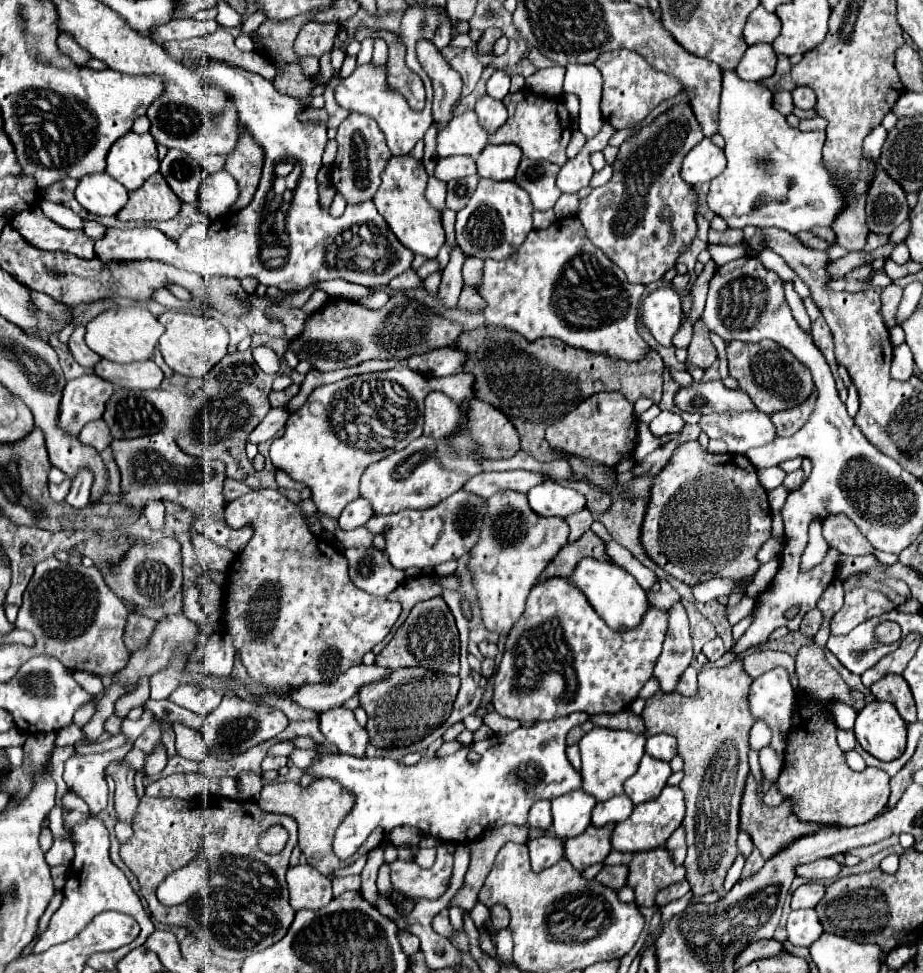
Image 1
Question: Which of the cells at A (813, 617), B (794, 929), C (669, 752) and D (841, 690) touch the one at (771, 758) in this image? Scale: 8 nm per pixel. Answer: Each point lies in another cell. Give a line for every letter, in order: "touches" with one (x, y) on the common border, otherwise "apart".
A: apart
B: apart
C: apart
D: touches (780, 771)

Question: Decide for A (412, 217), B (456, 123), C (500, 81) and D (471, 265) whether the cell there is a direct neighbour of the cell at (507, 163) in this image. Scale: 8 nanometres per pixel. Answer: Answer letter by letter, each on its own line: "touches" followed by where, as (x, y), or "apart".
A: apart
B: touches (482, 151)
C: apart
D: apart

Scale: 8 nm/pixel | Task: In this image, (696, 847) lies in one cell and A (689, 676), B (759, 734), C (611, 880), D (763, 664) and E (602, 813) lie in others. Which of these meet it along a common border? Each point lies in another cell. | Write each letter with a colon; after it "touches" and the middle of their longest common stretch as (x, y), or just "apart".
A: touches (697, 688)
B: touches (748, 734)
C: apart
D: touches (745, 670)
E: apart

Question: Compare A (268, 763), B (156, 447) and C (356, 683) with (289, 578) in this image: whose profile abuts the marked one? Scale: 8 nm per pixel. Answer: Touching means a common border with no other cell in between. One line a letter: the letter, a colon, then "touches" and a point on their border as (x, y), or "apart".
A: apart
B: touches (240, 528)
C: touches (325, 680)

